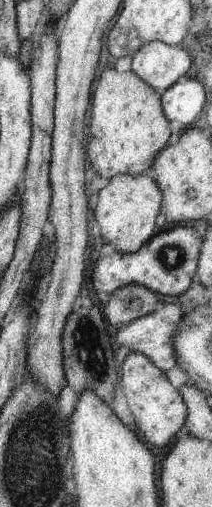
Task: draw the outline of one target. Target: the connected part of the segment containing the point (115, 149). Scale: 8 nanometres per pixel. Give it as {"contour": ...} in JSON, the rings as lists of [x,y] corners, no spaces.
{"contour":[[[104,68],[94,91],[90,119],[86,125],[90,133],[86,149],[89,151],[90,165],[96,170],[96,175],[110,179],[118,174],[144,174],[153,165],[158,153],[161,153],[162,149],[168,145],[168,137],[172,133],[168,127],[170,123],[161,105],[161,93],[132,71],[118,72],[116,68]]]}

